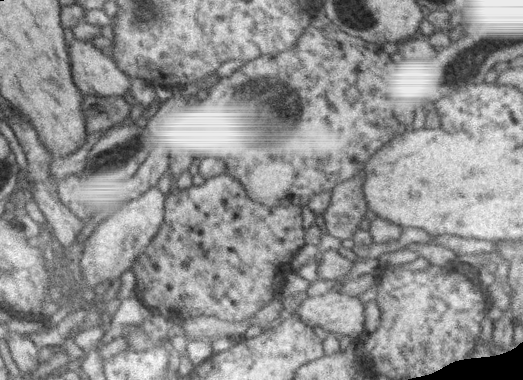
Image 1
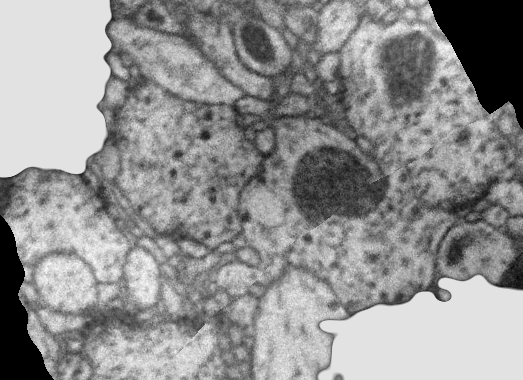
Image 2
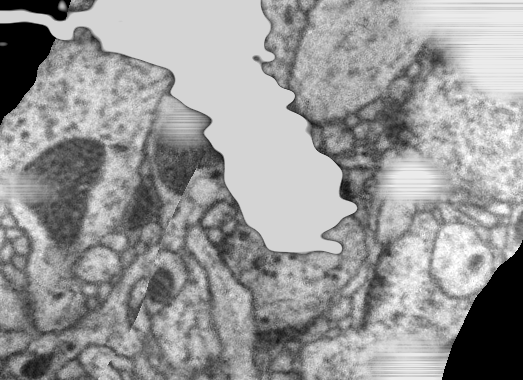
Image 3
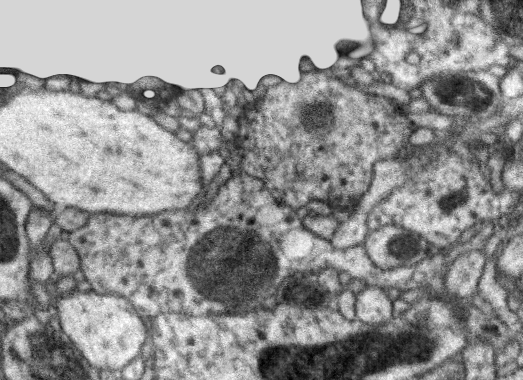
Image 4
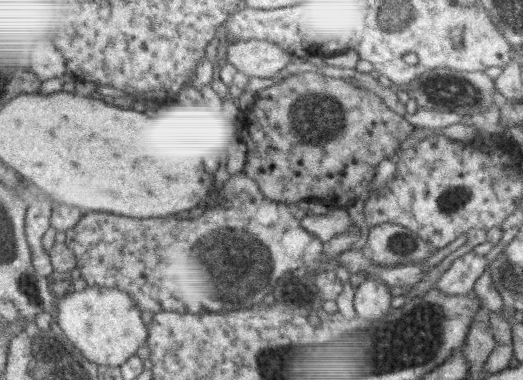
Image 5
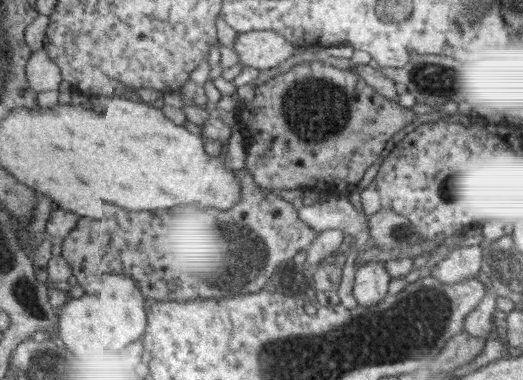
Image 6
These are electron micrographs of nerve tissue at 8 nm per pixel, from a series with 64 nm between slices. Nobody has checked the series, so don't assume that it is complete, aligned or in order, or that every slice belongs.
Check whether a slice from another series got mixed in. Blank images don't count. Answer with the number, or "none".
none

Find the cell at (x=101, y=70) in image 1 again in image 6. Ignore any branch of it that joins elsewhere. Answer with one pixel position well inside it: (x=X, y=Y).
(x=372, y=281)

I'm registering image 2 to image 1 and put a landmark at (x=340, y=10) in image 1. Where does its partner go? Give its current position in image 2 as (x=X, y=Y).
(x=460, y=234)

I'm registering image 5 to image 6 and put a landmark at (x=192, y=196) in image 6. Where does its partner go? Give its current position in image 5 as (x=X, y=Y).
(x=192, y=206)

